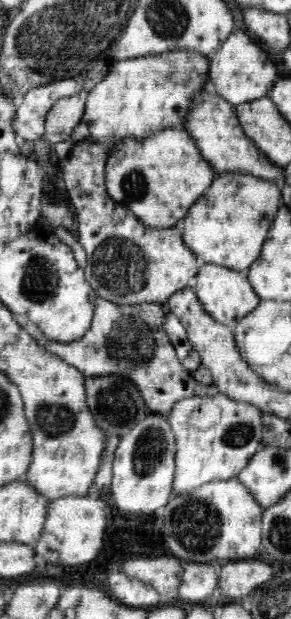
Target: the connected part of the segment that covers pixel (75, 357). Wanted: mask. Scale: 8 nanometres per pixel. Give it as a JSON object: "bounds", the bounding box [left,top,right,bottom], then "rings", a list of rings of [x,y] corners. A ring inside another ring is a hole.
{"bounds":[45,297,215,416],"rings":[[[97,297],[89,330],[75,342],[45,340],[45,348],[74,366],[84,377],[117,374],[127,377],[140,392],[150,414],[166,416],[176,402],[193,396],[215,396],[215,384],[203,385],[179,361],[171,339],[163,329],[163,318],[171,313],[165,303],[119,304]]]}

